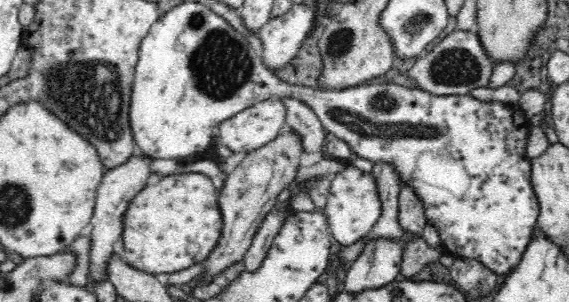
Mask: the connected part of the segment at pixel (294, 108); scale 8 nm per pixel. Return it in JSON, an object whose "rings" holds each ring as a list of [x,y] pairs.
{"rings":[[[283,98],[286,107],[286,123],[301,140],[307,153],[323,153],[325,129],[318,115],[305,102],[296,98]]]}

